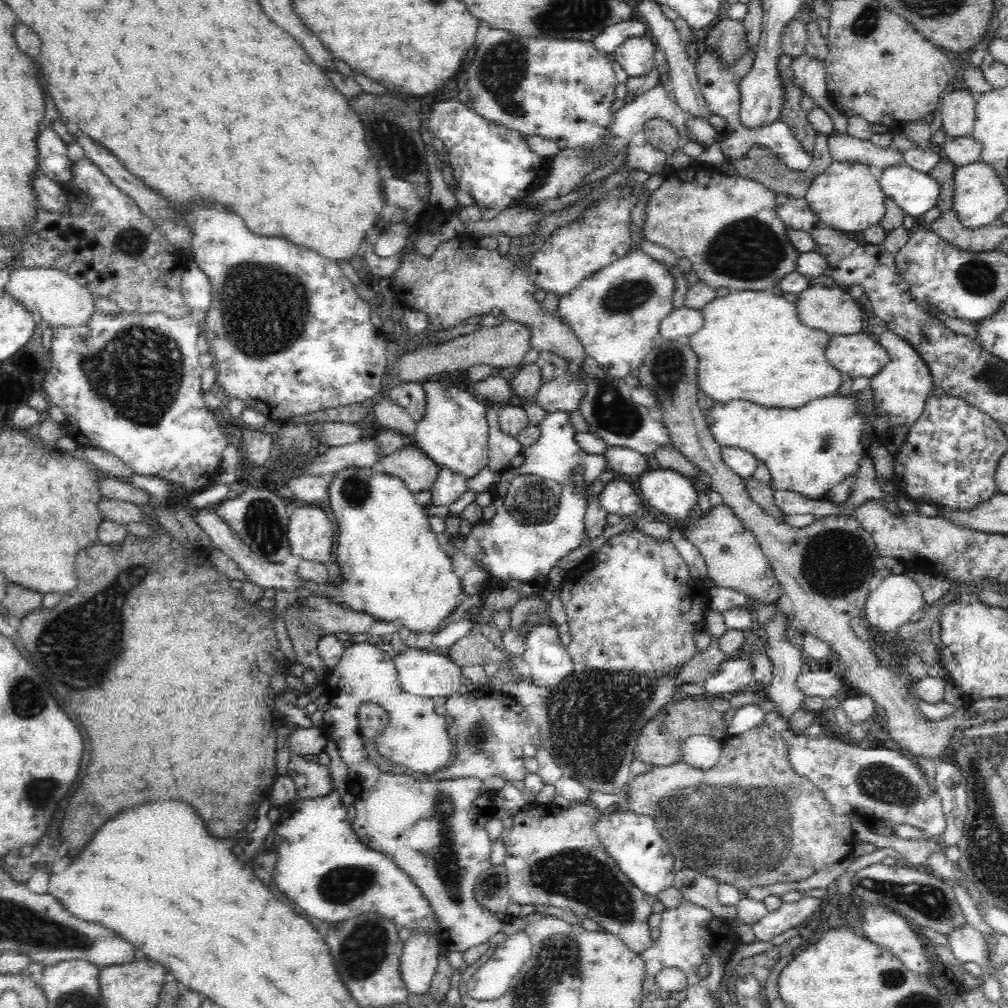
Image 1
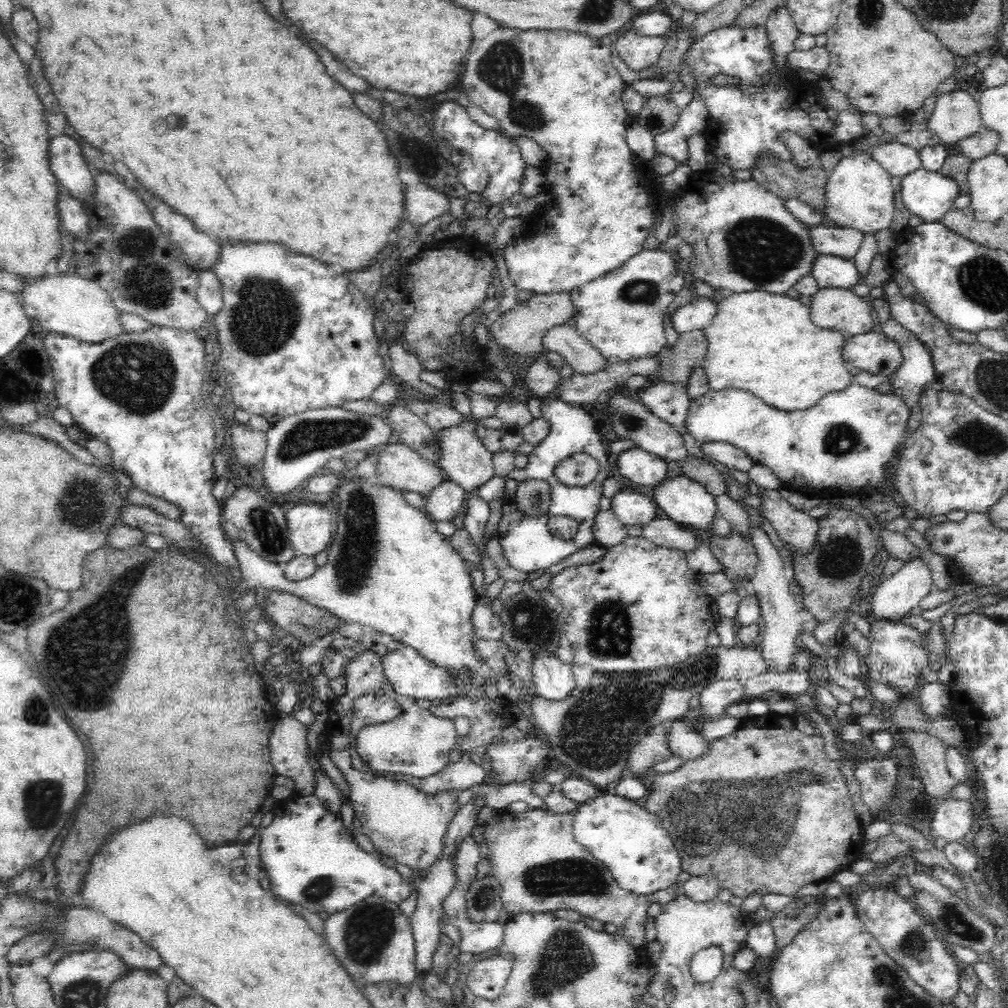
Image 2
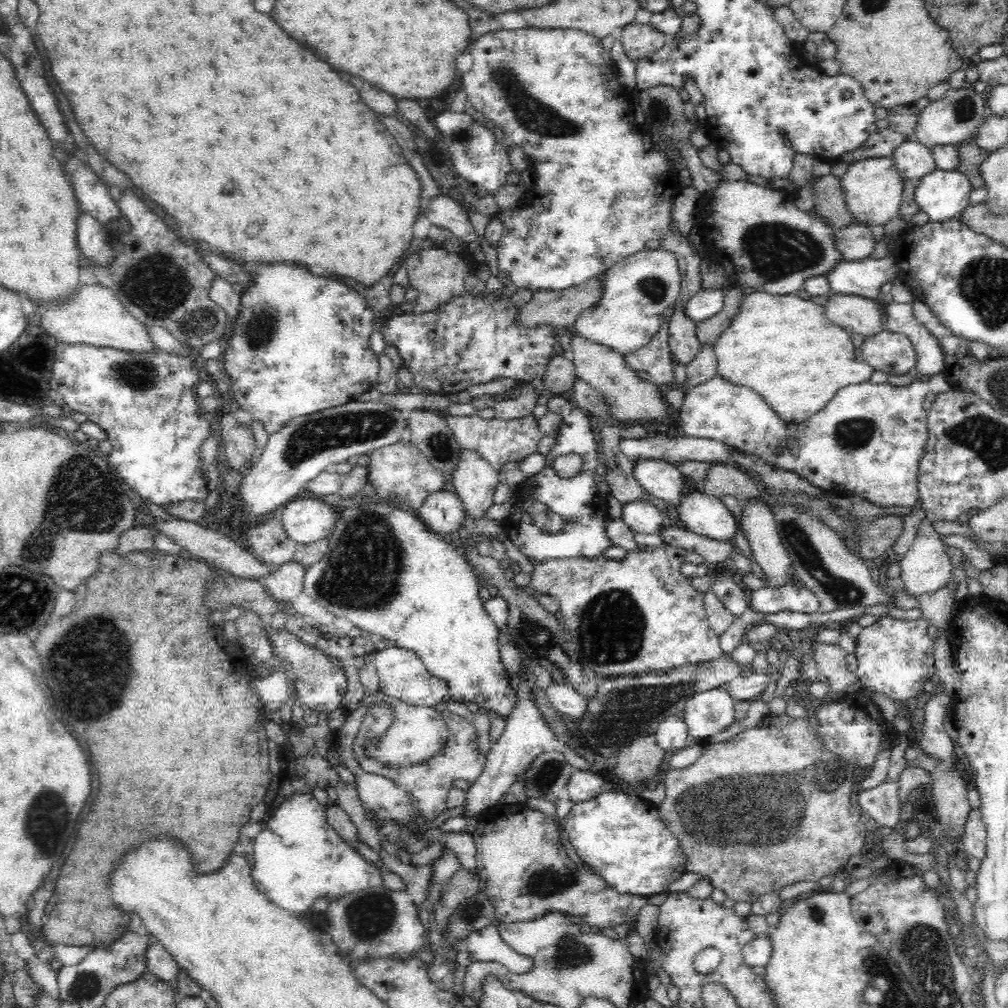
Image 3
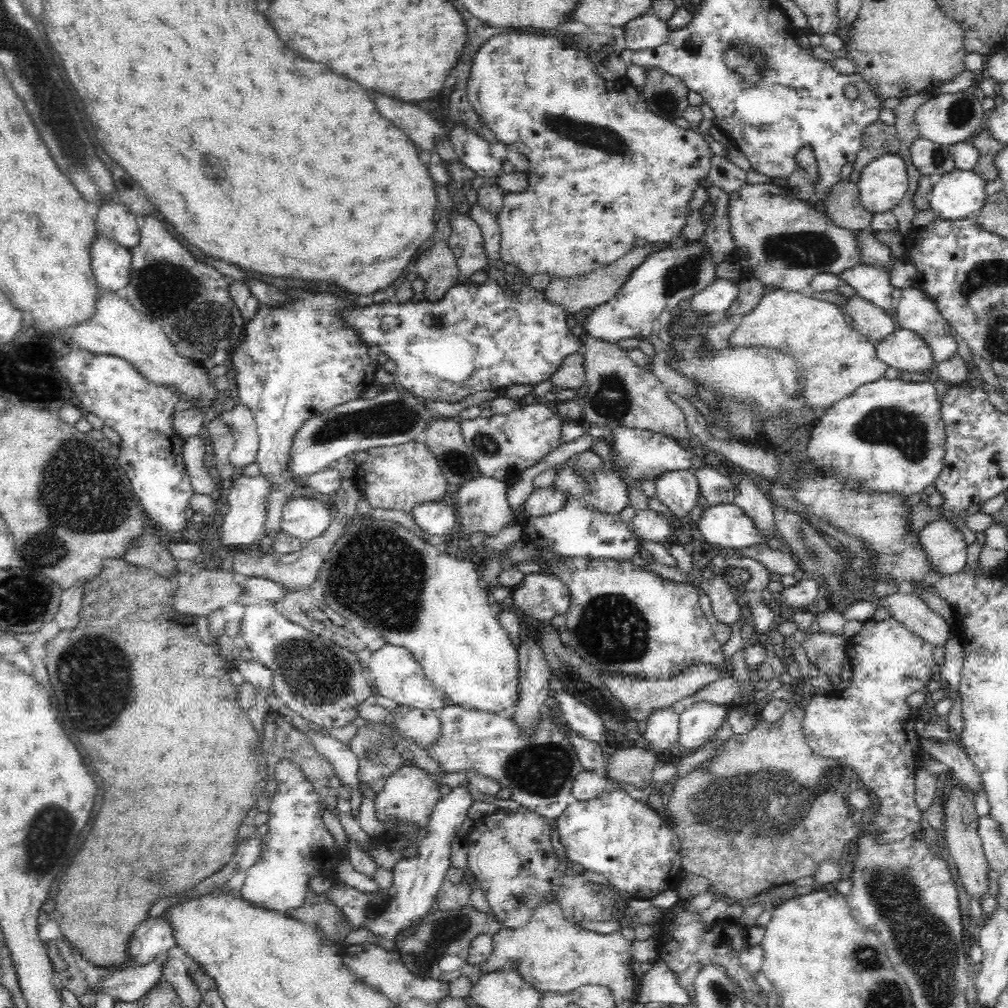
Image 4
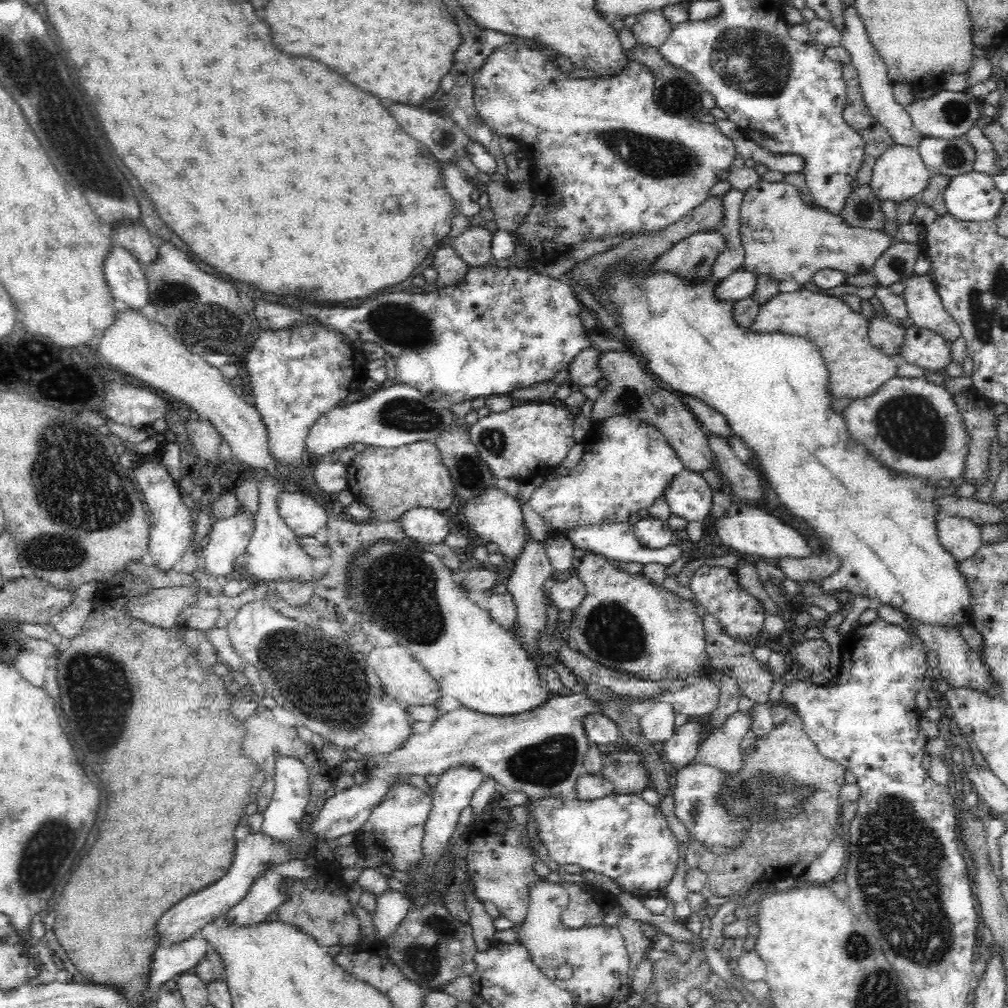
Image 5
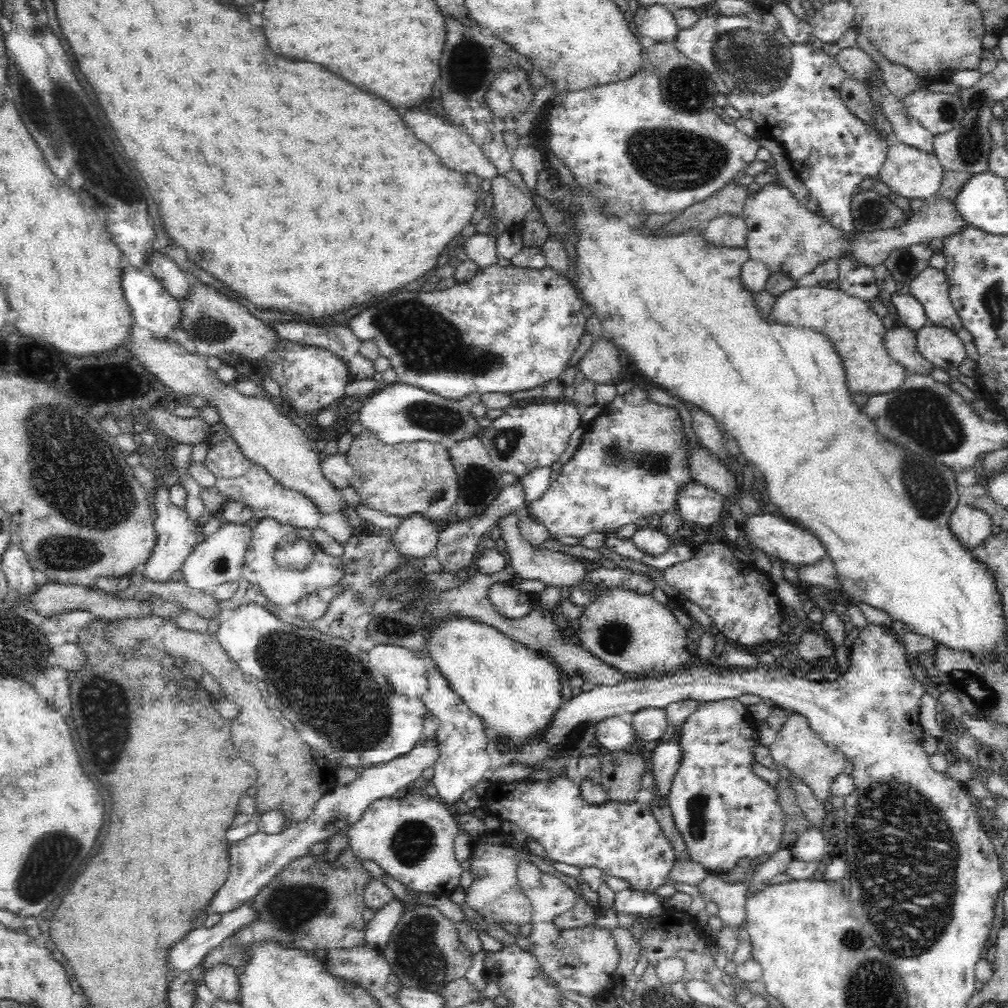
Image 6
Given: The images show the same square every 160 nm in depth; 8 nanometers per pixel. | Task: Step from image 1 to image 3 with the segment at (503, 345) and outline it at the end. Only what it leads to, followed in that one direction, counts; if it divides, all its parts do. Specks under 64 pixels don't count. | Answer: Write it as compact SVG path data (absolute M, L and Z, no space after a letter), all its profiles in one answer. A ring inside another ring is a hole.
M598 276L569 289L537 289L520 308L520 322L533 327L548 323L556 330L574 324L588 307L600 301L603 287L604 278Z

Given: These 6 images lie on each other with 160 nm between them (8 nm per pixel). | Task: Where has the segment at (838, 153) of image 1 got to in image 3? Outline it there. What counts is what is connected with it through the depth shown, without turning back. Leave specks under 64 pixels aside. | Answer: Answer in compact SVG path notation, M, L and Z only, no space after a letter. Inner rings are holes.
M914 138L905 140L891 156L904 180L919 180L937 170L932 149Z

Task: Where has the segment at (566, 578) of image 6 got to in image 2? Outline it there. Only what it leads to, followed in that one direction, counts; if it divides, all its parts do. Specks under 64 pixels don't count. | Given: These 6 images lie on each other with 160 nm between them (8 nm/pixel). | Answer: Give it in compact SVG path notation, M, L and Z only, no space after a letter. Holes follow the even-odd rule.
M467 418L467 422L462 426L451 428L450 431L443 431L441 438L443 438L443 457L438 466L445 473L448 481L455 482L466 494L475 494L476 490L486 484L490 478L495 476L494 464L492 463L492 456L484 446L478 442L476 435L474 435L473 426L476 424L475 420Z

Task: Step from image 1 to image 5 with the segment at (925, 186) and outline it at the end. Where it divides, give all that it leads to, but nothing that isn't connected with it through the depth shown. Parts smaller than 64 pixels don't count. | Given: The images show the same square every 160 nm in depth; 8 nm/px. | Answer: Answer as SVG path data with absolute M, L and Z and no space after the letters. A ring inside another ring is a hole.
M973 171L951 178L944 203L955 219L994 224L1004 204L1004 193L996 190L988 174Z

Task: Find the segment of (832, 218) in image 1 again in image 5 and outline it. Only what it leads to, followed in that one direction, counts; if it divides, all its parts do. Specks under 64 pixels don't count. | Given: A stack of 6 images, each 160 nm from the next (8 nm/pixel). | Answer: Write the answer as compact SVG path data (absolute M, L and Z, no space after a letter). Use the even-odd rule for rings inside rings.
M892 145L876 159L869 185L872 187L872 192L882 202L893 200L898 203L922 194L928 188L931 176L918 148Z

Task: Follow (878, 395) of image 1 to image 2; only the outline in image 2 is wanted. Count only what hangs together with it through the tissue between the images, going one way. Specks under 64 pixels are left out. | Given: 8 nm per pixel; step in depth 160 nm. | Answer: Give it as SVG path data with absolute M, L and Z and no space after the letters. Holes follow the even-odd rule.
M894 317L880 324L878 330L898 343L902 351L902 367L888 379L892 385L891 393L903 398L912 410L919 403L924 390L936 380L931 350Z

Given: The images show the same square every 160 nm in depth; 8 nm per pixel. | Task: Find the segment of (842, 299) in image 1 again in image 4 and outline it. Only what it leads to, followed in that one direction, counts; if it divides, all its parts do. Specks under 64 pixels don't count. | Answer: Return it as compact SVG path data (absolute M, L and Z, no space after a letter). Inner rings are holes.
M854 294L843 307L852 318L852 326L871 343L878 344L896 330L896 322L885 310Z

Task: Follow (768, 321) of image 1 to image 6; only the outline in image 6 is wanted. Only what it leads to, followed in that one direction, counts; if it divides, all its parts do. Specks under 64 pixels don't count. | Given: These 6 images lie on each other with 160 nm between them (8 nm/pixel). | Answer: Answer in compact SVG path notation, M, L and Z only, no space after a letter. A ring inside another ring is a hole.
M798 287L787 290L776 298L776 306L768 313L774 322L793 327L810 327L828 335L842 359L847 372L847 382L851 393L862 395L886 394L904 385L906 372L904 366L891 357L884 338L888 329L880 317L870 310L868 304L859 298L846 294L836 288Z

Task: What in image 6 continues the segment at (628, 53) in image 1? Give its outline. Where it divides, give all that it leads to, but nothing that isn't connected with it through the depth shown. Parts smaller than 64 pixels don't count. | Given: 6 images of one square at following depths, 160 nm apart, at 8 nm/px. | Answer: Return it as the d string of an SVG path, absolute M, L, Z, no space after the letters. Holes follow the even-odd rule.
M661 4L639 5L632 20L637 35L648 37L655 43L674 42L680 32L672 10Z

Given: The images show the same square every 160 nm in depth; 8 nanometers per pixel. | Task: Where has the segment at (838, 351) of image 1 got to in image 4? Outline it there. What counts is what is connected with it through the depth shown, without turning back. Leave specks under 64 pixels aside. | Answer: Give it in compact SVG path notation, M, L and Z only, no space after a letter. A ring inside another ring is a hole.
M899 328L876 344L880 360L899 371L925 372L934 366L932 347L915 330Z

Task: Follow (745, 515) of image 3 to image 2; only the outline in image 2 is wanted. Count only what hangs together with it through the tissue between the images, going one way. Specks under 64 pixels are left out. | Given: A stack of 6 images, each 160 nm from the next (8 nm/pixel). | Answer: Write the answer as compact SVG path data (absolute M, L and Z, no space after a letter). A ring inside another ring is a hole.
M751 526L748 533L757 556L757 566L750 582L751 592L755 592L760 599L761 623L764 626L763 639L758 645L758 649L768 669L786 672L794 664L793 659L798 652L795 640L800 632L804 614L799 610L799 605L791 591L790 582L784 575L786 572L784 559L780 556L780 552L774 548L770 536L766 534L762 526Z

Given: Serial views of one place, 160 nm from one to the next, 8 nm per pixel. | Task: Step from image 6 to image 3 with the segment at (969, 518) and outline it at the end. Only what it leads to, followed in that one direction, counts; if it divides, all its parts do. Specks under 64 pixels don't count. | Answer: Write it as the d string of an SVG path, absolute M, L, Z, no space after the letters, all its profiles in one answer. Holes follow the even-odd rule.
M924 519L916 531L914 543L903 556L900 564L900 579L904 584L904 592L910 595L934 592L950 582L953 576L954 563L950 557L950 543L946 536L940 534L930 520Z

